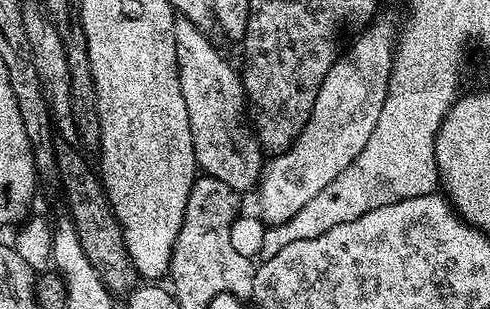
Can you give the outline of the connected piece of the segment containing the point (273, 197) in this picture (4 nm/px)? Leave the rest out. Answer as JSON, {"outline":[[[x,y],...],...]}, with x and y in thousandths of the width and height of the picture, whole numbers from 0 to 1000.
{"outline":[[[765,71],[714,152],[714,168],[684,191],[661,262],[655,265],[639,359],[620,417],[586,489],[553,505],[535,540],[522,602],[529,706],[549,735],[573,735],[596,709],[645,628],[676,595],[735,502],[737,482],[767,417],[784,327],[790,314],[792,262],[804,223],[808,100],[796,74]]]}

